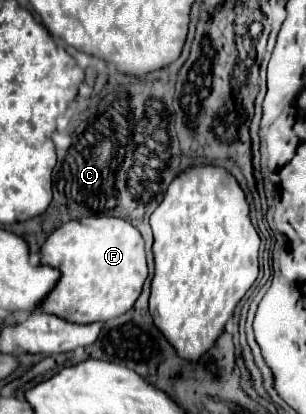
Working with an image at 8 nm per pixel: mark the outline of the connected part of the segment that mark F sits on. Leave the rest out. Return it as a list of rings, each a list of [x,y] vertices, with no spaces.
[[[114,216],[80,218],[62,224],[42,244],[40,264],[60,270],[56,286],[40,302],[40,308],[74,324],[108,322],[122,316],[134,306],[148,276],[140,232],[130,222]]]

